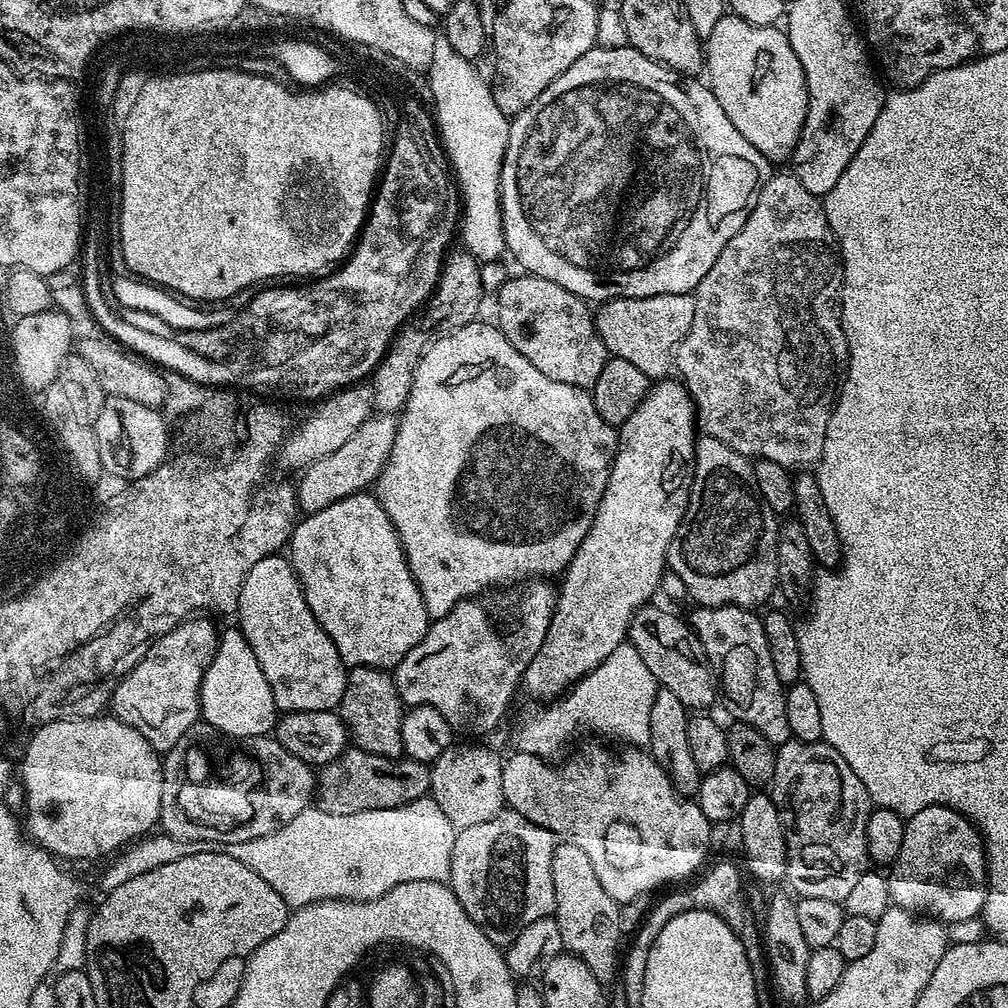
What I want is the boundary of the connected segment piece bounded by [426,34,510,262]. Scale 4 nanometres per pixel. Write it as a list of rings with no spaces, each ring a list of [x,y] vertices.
[[[443,34],[434,42],[434,58],[426,69],[432,91],[431,103],[436,104],[434,120],[446,153],[446,159],[458,185],[458,196],[464,199],[462,223],[458,236],[464,239],[463,251],[476,260],[487,262],[505,255],[504,223],[500,209],[500,171],[510,138],[510,118],[500,109],[491,83],[476,73],[477,65],[462,58]]]

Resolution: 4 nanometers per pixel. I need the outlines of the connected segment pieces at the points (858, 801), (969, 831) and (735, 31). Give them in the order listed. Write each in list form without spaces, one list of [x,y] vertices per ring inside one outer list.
[[[790,739],[776,749],[770,795],[780,812],[780,821],[784,827],[784,841],[788,855],[786,884],[789,886],[787,887],[797,897],[844,901],[846,894],[850,894],[851,888],[857,884],[858,878],[862,878],[862,874],[870,868],[866,846],[866,822],[874,805],[858,774],[850,770],[846,758],[842,758],[842,754],[838,754],[838,750],[834,750],[830,745]]]
[[[944,804],[926,806],[918,814],[907,817],[902,838],[902,850],[887,873],[890,898],[897,908],[913,912],[947,926],[954,922],[977,919],[984,911],[988,893],[988,855],[984,853],[984,838],[971,820]]]
[[[724,15],[706,41],[706,76],[718,106],[734,122],[734,130],[767,160],[787,161],[808,117],[806,74],[794,46],[790,46],[787,31],[776,26],[754,26],[737,16]]]

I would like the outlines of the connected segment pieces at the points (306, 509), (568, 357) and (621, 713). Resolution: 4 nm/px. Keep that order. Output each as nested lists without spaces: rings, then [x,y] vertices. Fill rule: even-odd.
[[[373,415],[360,427],[358,434],[354,434],[350,442],[346,442],[346,446],[334,450],[334,454],[321,456],[303,469],[301,476],[304,477],[301,478],[300,484],[295,485],[299,511],[307,514],[326,510],[326,506],[342,498],[371,489],[380,476],[380,471],[384,469],[384,463],[388,461],[388,455],[394,446],[397,423],[395,415]]]
[[[512,276],[496,292],[496,317],[500,333],[546,378],[591,389],[606,366],[610,353],[598,334],[589,305],[570,290],[541,276]]]
[[[627,642],[620,644],[618,650],[614,650],[614,654],[606,658],[606,662],[590,670],[590,674],[580,677],[563,696],[545,703],[543,705],[545,708],[541,712],[534,713],[517,730],[515,751],[545,758],[556,758],[552,756],[559,754],[560,747],[579,730],[580,724],[592,732],[597,732],[600,736],[613,736],[616,740],[624,740],[620,742],[628,746],[647,745],[650,738],[650,706],[654,706],[657,687],[654,674],[646,670],[646,662],[642,662],[638,650],[634,650],[634,646]]]

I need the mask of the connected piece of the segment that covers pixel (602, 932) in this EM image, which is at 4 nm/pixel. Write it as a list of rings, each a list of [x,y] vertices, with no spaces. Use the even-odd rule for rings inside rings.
[[[567,842],[557,843],[554,858],[550,862],[550,874],[554,874],[554,898],[556,899],[555,920],[561,930],[564,948],[571,955],[576,956],[586,966],[590,966],[590,974],[601,982],[617,979],[622,968],[622,948],[620,952],[620,908],[621,905],[606,890],[602,890],[602,882],[598,882],[598,874],[594,874],[594,866],[585,852],[578,850],[578,846]]]

